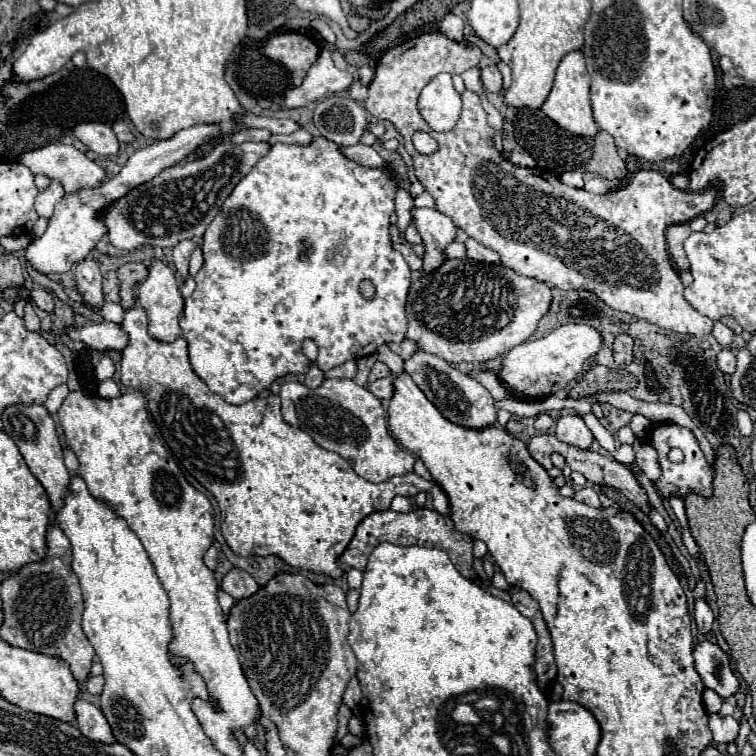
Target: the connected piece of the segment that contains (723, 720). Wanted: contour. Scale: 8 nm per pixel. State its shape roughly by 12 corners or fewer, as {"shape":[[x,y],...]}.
{"shape":[[709,715],[715,743],[731,743],[739,733],[733,717]]}

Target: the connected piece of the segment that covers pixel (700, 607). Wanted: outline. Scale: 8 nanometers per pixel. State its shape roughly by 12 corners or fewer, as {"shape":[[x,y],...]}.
{"shape":[[703,599],[695,601],[695,623],[707,635],[713,611]]}

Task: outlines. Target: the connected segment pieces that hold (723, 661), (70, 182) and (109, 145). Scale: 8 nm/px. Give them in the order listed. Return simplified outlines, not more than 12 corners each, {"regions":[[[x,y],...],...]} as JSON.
{"regions":[[[701,641],[695,669],[705,687],[731,697],[739,689],[729,655]],[[65,143],[25,151],[19,161],[65,193],[99,187],[105,169]],[[81,123],[73,135],[103,157],[117,155],[109,123]]]}

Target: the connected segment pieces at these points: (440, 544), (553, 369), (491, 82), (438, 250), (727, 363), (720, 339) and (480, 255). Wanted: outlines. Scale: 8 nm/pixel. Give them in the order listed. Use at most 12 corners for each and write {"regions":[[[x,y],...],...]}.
{"regions":[[[431,509],[367,515],[339,557],[365,569],[381,543],[437,547],[475,579],[473,539]],[[567,323],[503,355],[497,377],[513,399],[565,389],[601,335]],[[497,65],[481,69],[481,81],[491,93],[501,91]],[[413,207],[425,243],[423,269],[445,261],[455,225],[437,209]],[[731,349],[717,355],[719,369],[733,373],[737,363]],[[715,323],[713,337],[719,345],[729,347],[735,333],[723,325]],[[467,239],[469,259],[497,263],[497,253],[483,247],[475,239]]]}

